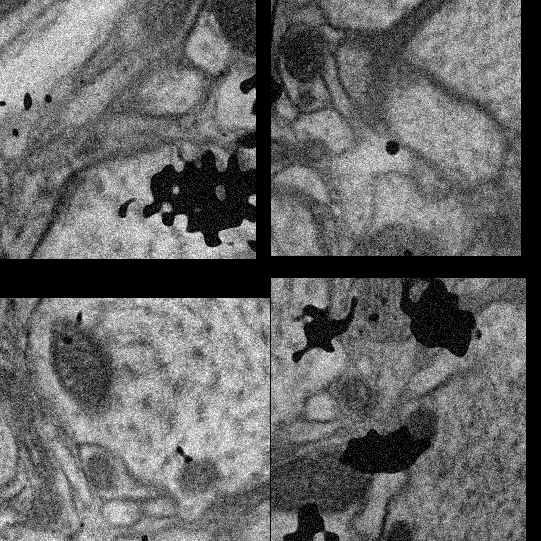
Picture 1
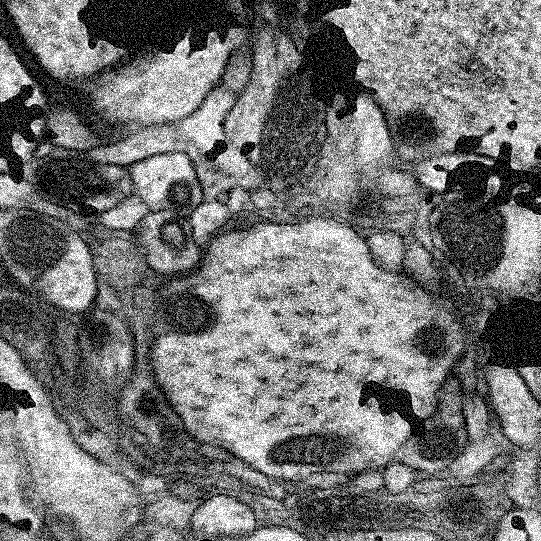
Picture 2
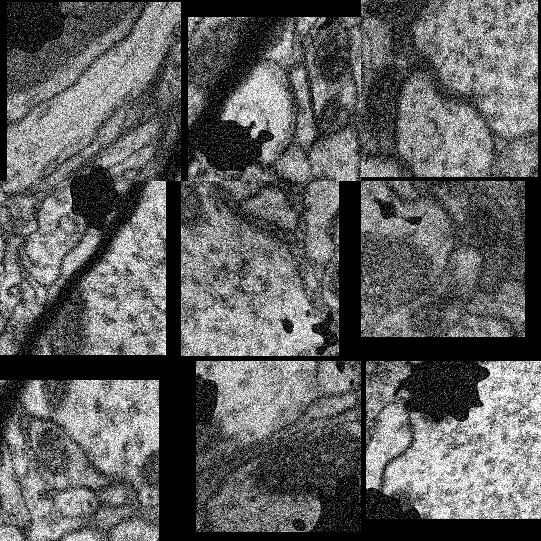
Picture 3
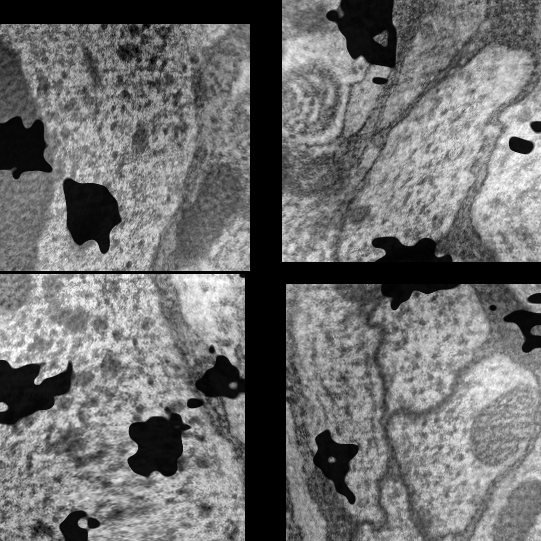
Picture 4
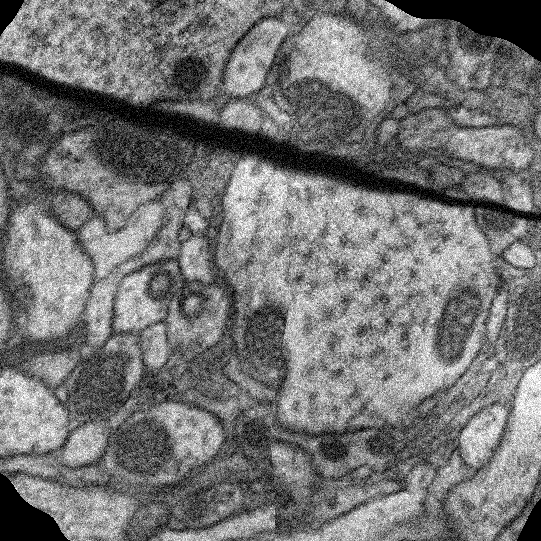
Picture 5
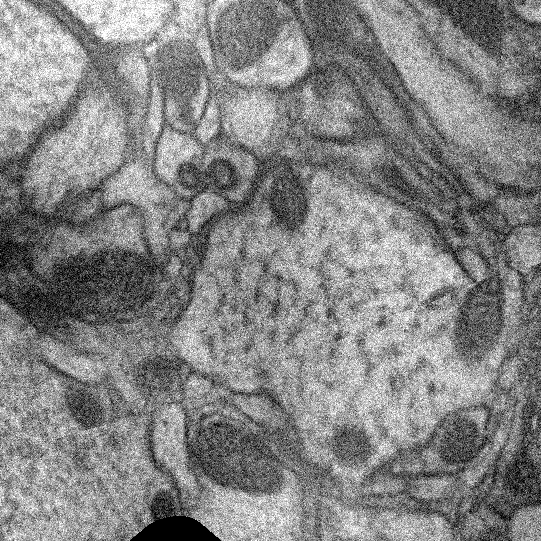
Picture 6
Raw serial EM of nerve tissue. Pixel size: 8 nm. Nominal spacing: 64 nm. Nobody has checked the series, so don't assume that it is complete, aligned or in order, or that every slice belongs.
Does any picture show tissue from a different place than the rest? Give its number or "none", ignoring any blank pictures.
4

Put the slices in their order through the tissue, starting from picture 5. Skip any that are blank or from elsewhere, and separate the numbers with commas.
5, 2, 6, 1, 3

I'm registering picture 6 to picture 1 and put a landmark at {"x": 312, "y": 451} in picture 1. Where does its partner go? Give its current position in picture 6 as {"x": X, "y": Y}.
{"x": 245, "y": 427}

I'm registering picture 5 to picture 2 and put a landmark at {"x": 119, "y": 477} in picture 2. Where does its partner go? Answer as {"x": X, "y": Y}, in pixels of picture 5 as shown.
{"x": 390, "y": 497}

